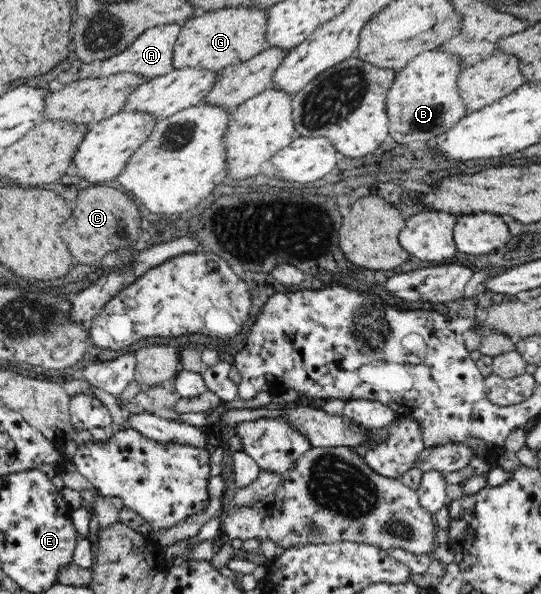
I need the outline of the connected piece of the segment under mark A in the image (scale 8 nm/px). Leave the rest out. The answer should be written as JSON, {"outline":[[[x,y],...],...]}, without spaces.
{"outline":[[[158,25],[150,28],[141,34],[130,44],[130,47],[124,52],[117,54],[113,58],[107,59],[103,63],[102,77],[118,75],[124,72],[132,72],[132,75],[138,75],[142,79],[150,81],[151,79],[165,76],[172,72],[172,53],[179,33],[180,26]]]}

